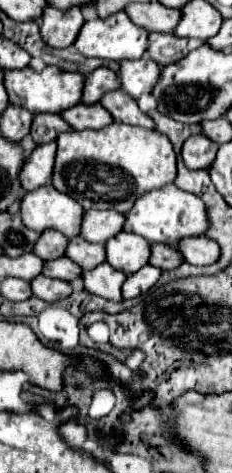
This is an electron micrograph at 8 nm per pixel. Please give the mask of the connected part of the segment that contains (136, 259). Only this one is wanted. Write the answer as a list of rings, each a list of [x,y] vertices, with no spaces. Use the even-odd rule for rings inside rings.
[[[119,232],[105,242],[105,260],[127,274],[137,272],[149,260],[149,242],[137,234]]]

